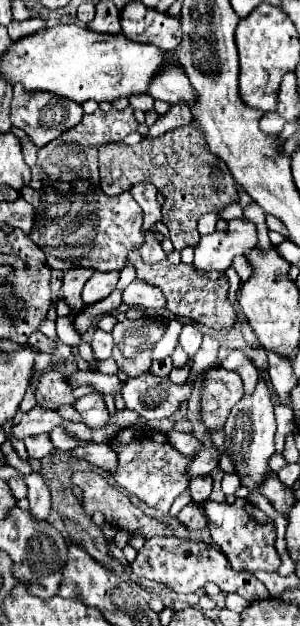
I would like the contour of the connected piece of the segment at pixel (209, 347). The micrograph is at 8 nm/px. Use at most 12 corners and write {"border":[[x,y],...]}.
{"border":[[205,333],[195,353],[188,381],[195,382],[201,369],[217,359],[217,339]]}

